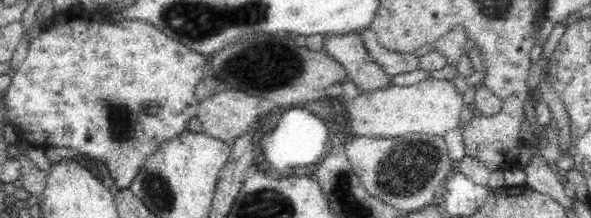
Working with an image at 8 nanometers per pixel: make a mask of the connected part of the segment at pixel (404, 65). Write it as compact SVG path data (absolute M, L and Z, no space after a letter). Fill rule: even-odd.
M370 28L363 30L360 36L368 55L388 77L392 78L419 68L420 57L416 57L413 53L402 55L398 52L386 51L378 45L376 34Z

